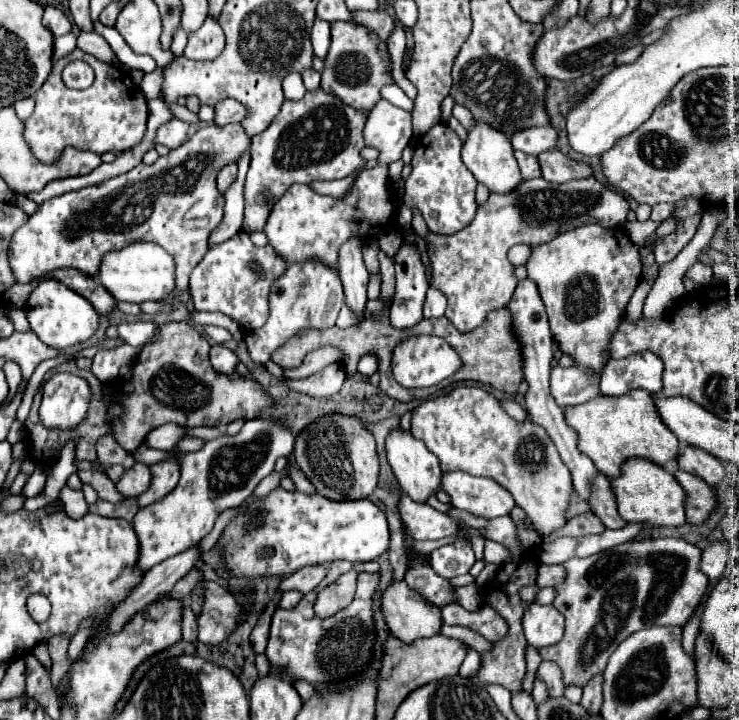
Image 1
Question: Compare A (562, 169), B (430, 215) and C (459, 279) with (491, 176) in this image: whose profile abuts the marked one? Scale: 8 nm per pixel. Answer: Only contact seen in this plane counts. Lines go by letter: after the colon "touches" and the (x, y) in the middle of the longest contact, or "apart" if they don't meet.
A: apart
B: touches (465, 165)
C: touches (507, 191)

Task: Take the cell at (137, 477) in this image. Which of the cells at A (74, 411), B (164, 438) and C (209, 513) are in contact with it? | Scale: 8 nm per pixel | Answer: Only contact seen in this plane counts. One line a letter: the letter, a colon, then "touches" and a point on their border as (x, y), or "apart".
A: apart
B: apart
C: touches (142, 463)

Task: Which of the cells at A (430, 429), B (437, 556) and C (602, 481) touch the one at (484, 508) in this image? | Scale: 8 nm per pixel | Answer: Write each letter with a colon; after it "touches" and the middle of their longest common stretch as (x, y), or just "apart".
A: touches (486, 477)
B: apart
C: apart

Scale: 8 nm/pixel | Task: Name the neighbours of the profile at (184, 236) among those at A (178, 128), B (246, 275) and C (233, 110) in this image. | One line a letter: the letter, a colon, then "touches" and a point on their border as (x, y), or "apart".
A: touches (181, 143)
B: touches (194, 268)
C: touches (226, 124)

